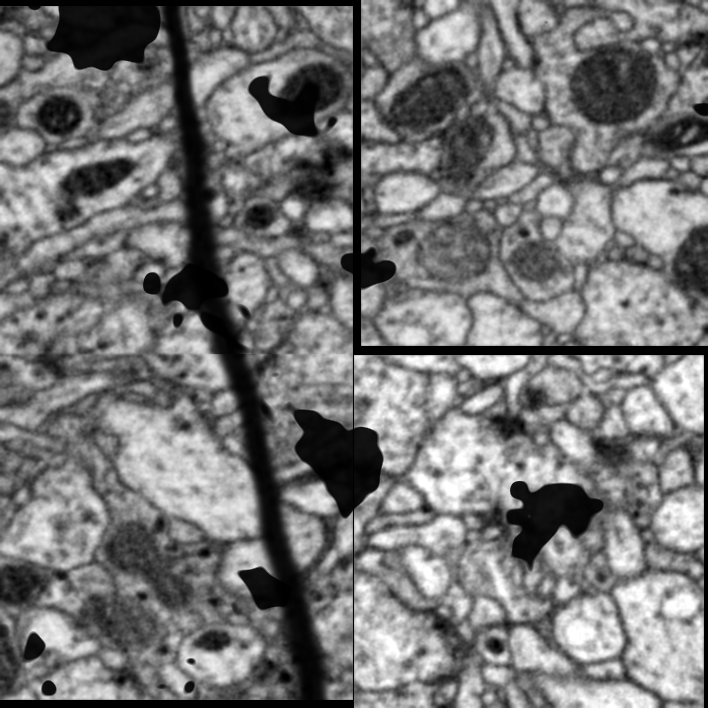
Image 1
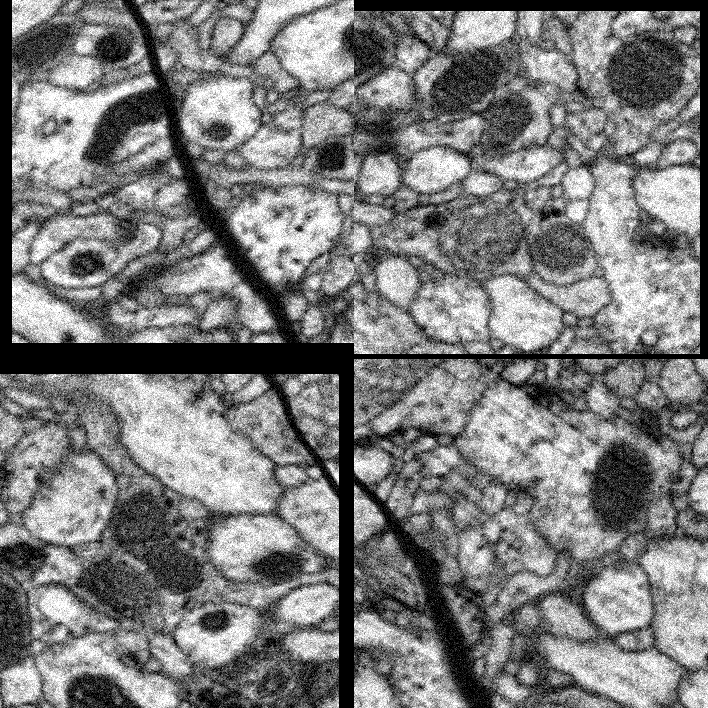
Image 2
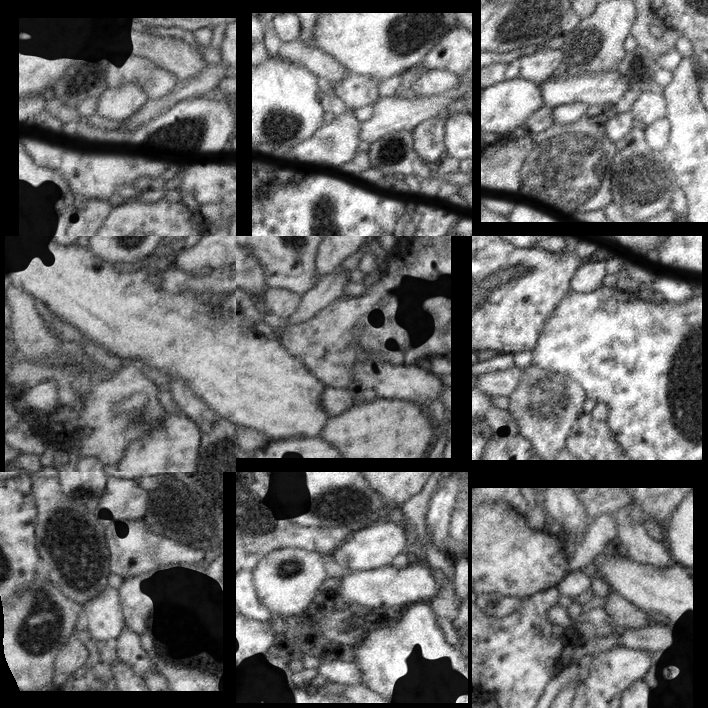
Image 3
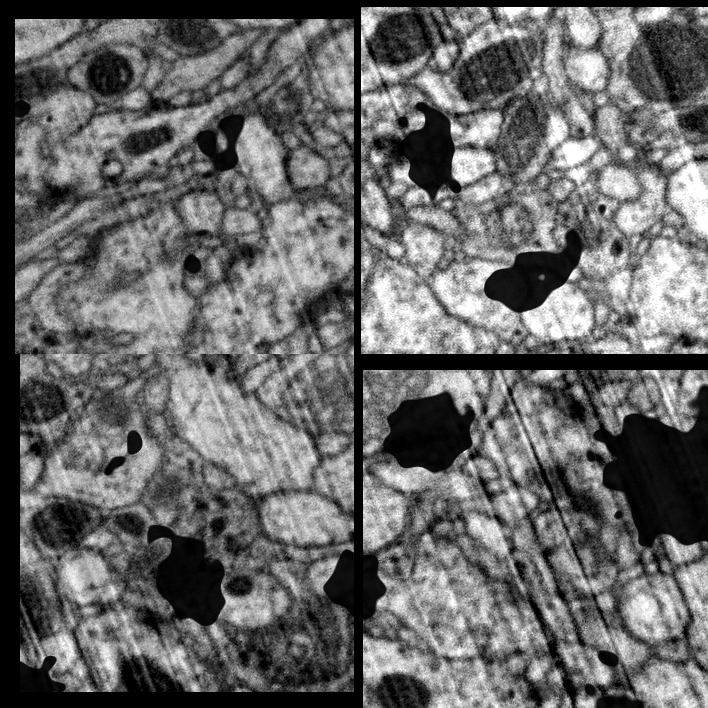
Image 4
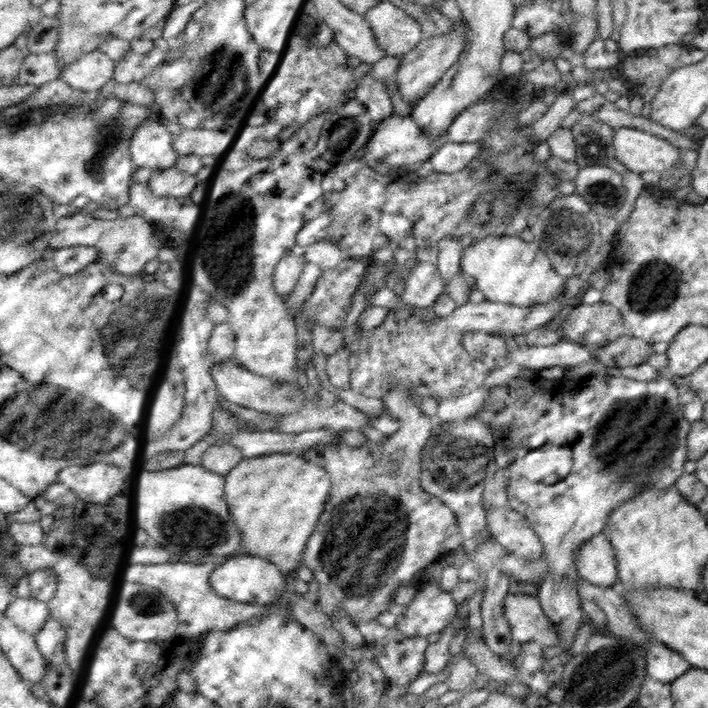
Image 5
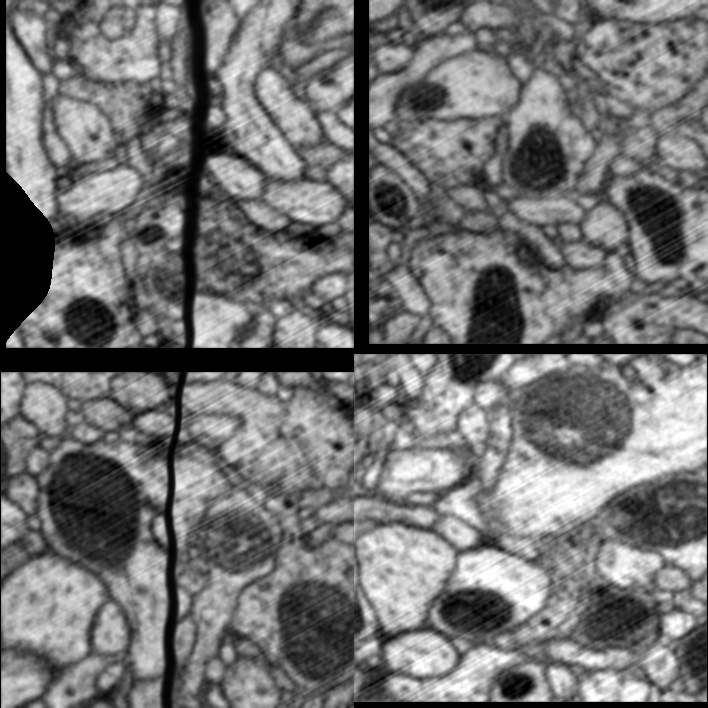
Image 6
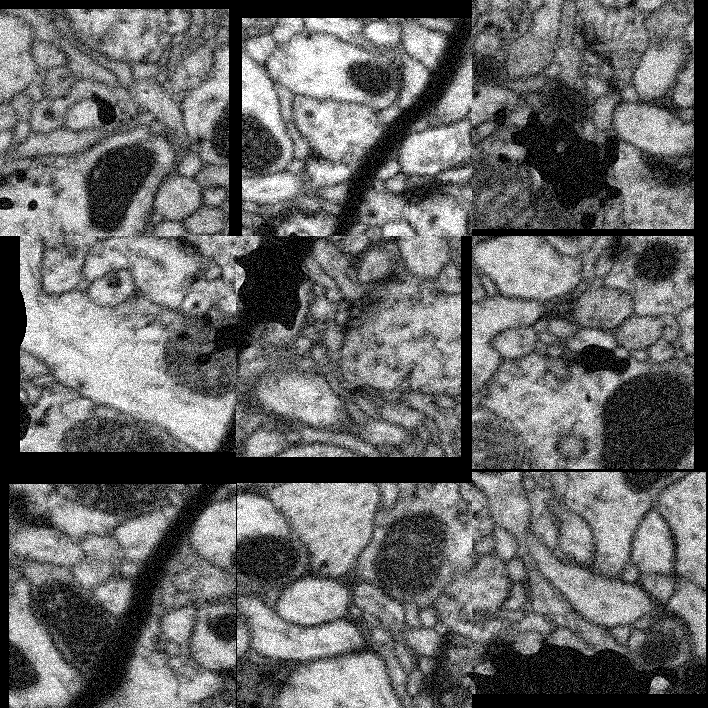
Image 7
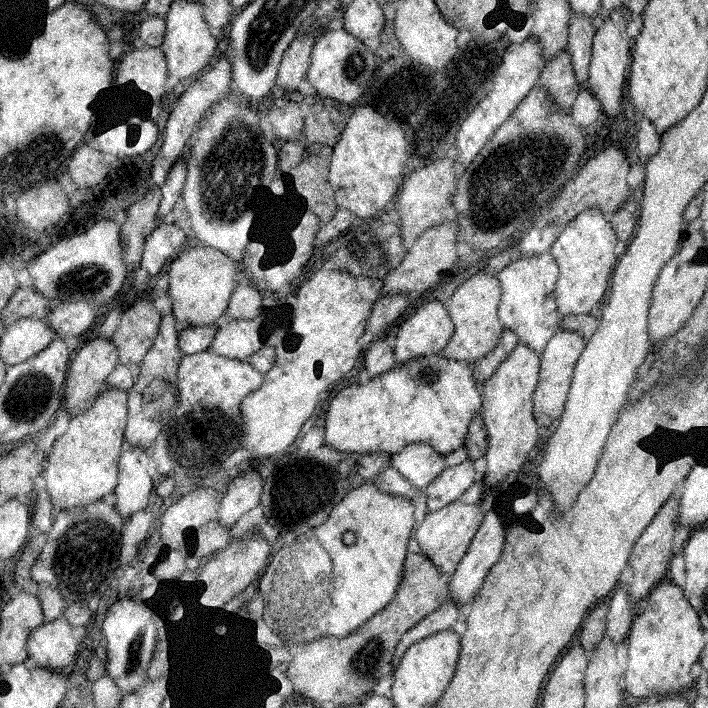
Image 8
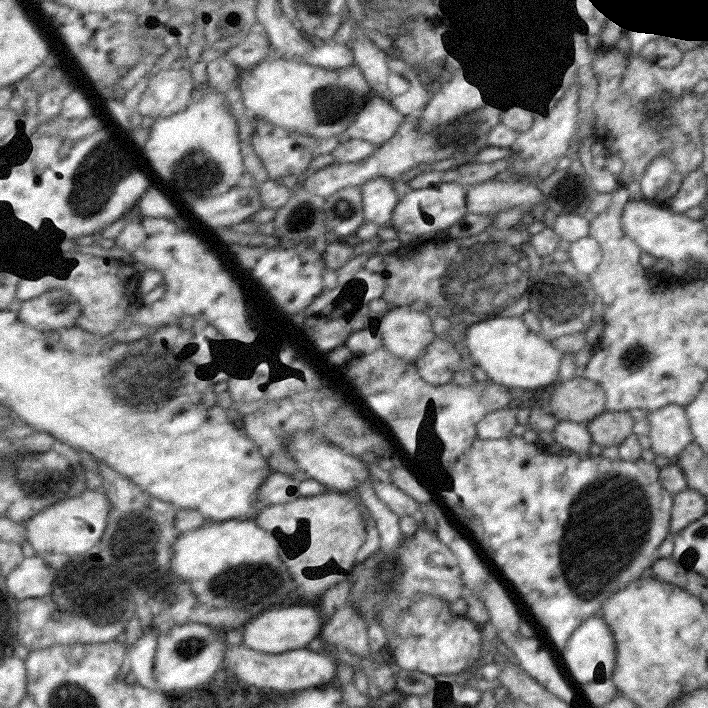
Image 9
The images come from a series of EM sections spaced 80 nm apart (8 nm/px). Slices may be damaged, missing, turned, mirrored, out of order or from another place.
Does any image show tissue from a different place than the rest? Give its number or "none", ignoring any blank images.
8

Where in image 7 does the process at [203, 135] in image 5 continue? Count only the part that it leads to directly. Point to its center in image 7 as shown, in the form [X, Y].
[281, 187]

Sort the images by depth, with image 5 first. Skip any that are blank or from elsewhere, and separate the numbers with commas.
5, 6, 7, 9, 3, 2, 1, 4

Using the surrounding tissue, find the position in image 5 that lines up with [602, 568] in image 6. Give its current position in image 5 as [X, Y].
[117, 488]

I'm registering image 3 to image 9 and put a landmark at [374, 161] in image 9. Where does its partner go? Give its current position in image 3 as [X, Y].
[449, 88]

